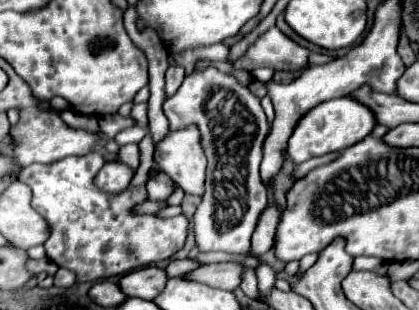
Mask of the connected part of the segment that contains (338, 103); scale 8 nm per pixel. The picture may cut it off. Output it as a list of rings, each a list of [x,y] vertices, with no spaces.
[[[353,97],[329,99],[329,101],[313,107],[297,123],[297,127],[295,127],[295,131],[293,131],[291,139],[289,139],[289,151],[287,151],[287,155],[291,157],[291,161],[295,165],[299,165],[299,163],[303,163],[303,161],[307,161],[311,157],[343,151],[343,149],[359,143],[363,137],[367,137],[373,131],[375,125],[377,125],[375,115],[361,101],[357,101]]]

